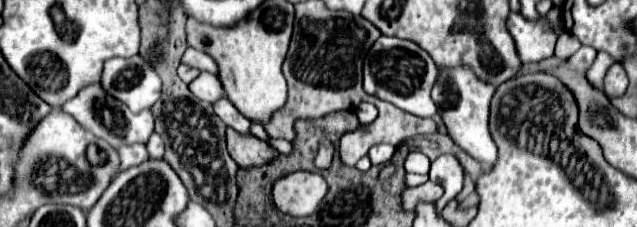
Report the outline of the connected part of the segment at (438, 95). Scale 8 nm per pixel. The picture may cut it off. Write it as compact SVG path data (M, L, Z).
M455 66L455 70L439 68L439 78L431 92L433 102L437 104L437 112L441 114L443 124L447 126L449 138L469 156L479 160L485 168L491 168L497 160L497 146L489 134L487 120L489 120L489 102L495 94L495 86L479 82L479 78L471 74L469 66Z

